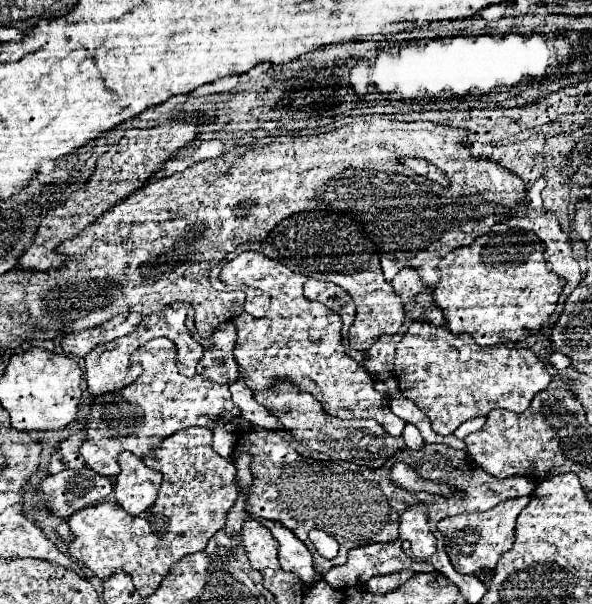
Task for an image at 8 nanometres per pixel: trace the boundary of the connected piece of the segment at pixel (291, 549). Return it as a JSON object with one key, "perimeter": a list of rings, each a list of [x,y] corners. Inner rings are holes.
{"perimeter":[[[259,519],[259,521],[265,527],[269,527],[273,537],[277,537],[277,541],[279,541],[281,569],[297,575],[305,587],[323,581],[323,575],[315,571],[313,557],[311,557],[309,549],[305,547],[305,543],[301,543],[289,529],[279,525],[277,521],[267,521],[267,519]]]}

